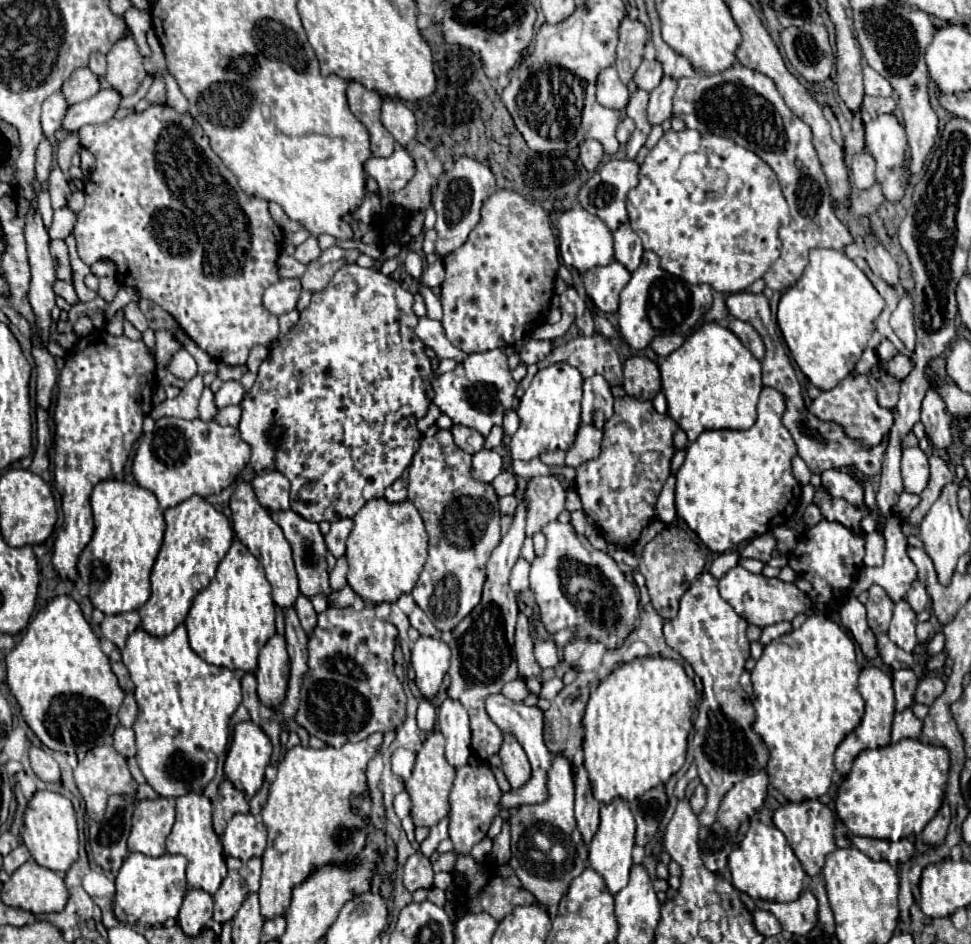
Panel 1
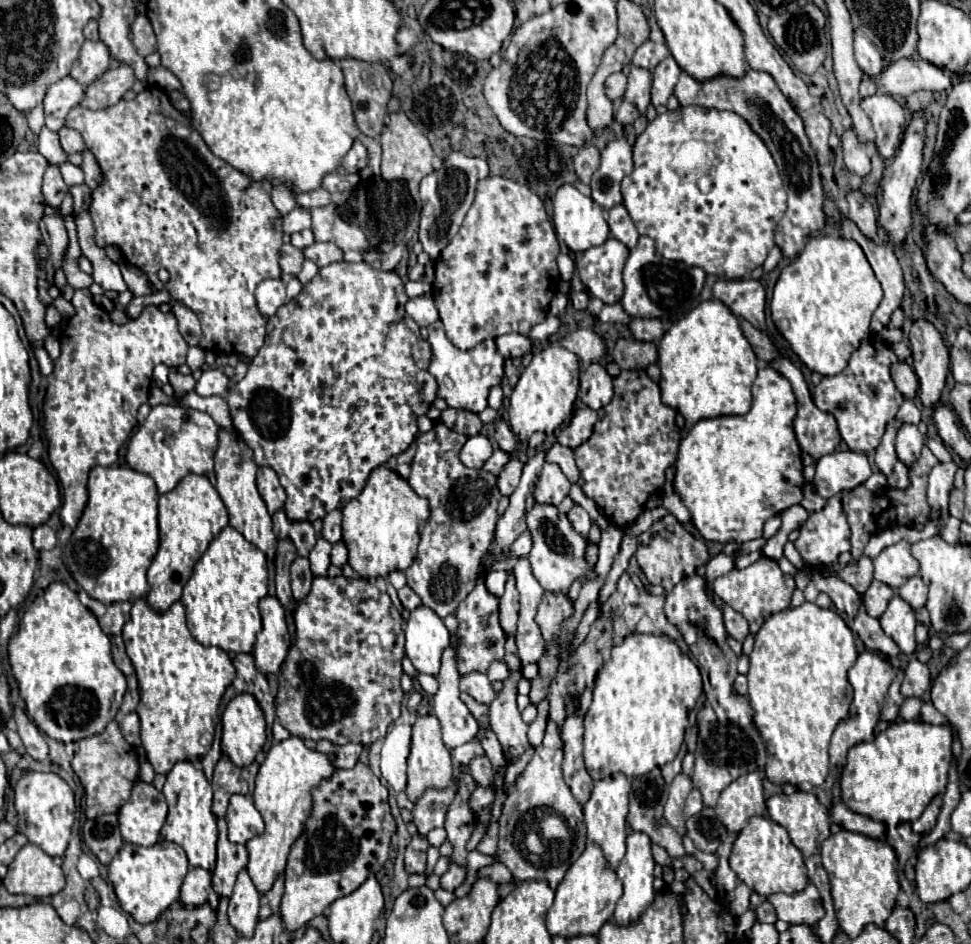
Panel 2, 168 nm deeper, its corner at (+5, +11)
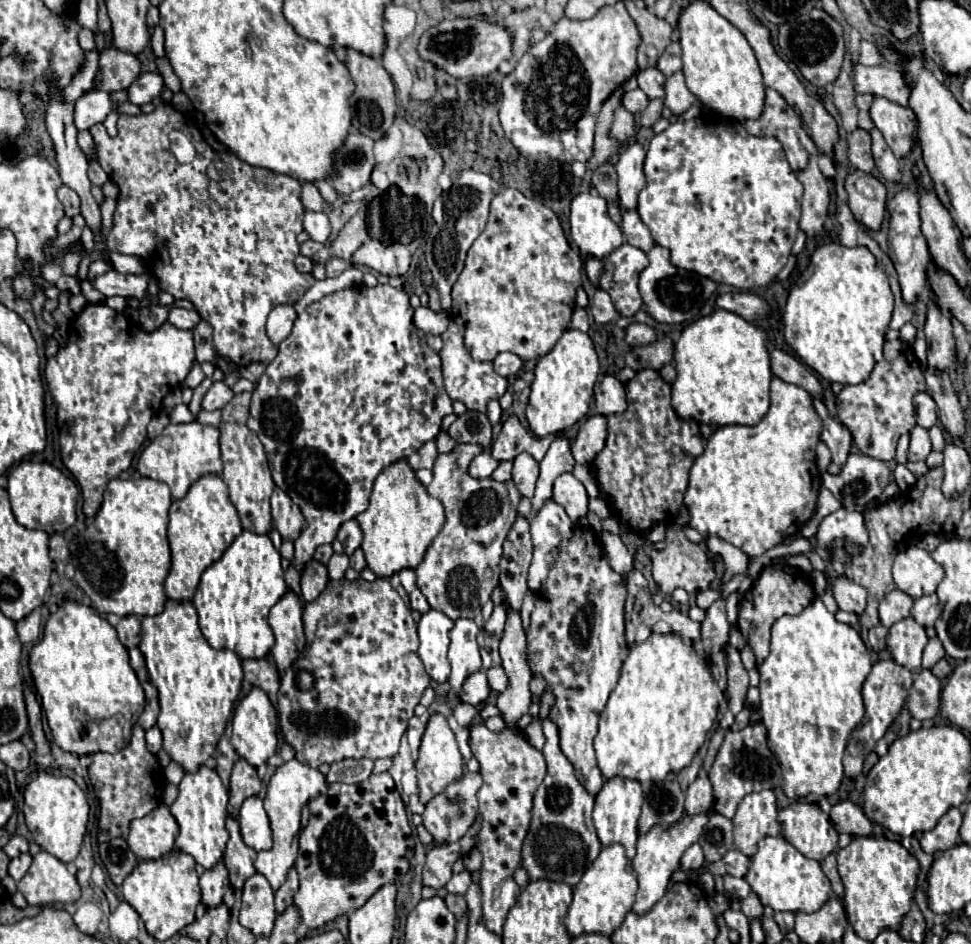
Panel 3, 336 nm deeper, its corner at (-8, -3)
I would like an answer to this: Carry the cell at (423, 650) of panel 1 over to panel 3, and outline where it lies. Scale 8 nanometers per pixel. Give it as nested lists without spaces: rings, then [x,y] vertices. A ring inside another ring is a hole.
[[[431,609],[429,613],[421,615],[419,621],[419,657],[425,665],[429,677],[437,683],[445,683],[451,673],[451,665],[447,661],[447,651],[451,645],[449,631],[453,621],[441,613]]]

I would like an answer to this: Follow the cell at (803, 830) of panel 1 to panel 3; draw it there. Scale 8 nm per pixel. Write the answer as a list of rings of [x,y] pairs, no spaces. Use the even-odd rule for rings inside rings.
[[[791,803],[779,810],[778,821],[783,837],[809,859],[823,861],[839,849],[839,835],[831,825],[829,815],[815,803]]]

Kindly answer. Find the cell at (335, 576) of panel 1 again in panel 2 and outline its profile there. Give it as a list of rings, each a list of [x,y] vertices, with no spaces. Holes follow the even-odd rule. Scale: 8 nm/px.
[[[344,541],[334,543],[334,547],[332,547],[332,565],[342,567],[346,561],[348,561],[348,549],[346,549]]]

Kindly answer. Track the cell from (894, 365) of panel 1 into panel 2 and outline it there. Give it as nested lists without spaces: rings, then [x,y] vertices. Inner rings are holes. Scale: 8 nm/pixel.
[[[908,363],[892,365],[892,379],[894,379],[898,391],[906,399],[914,399],[916,397],[916,393],[918,393],[918,377],[916,377],[914,369]]]

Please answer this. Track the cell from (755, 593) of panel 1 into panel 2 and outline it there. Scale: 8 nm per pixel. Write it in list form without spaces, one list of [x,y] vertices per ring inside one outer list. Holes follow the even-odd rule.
[[[760,557],[756,563],[752,563],[746,569],[732,569],[728,575],[716,579],[712,587],[716,595],[720,595],[734,611],[744,615],[744,619],[750,623],[750,635],[756,635],[756,631],[760,629],[760,625],[770,613],[790,607],[790,599],[796,583],[794,583],[794,577],[780,571],[774,559]]]

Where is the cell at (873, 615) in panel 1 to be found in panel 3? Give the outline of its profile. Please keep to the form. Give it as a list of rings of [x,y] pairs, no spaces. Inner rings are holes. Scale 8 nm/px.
[[[895,589],[895,591],[887,593],[885,599],[883,599],[881,605],[879,605],[881,623],[883,623],[885,627],[891,627],[891,625],[895,625],[899,619],[909,617],[911,605],[913,605],[913,599],[911,599],[909,595],[905,595],[903,591]]]

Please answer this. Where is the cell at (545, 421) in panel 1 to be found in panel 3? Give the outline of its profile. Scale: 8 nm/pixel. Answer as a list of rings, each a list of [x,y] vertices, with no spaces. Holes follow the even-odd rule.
[[[567,329],[557,341],[557,345],[535,365],[535,379],[531,383],[531,395],[525,411],[531,433],[535,437],[563,433],[579,419],[583,419],[589,411],[589,399],[593,397],[593,387],[599,371],[597,353],[589,335],[575,329]]]

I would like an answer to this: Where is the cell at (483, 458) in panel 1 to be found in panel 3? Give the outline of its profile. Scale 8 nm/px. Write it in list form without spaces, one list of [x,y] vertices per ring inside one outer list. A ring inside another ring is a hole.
[[[483,451],[481,455],[477,455],[471,465],[469,465],[469,475],[475,479],[487,479],[491,477],[491,473],[497,469],[499,461],[493,459],[493,455],[489,451]]]

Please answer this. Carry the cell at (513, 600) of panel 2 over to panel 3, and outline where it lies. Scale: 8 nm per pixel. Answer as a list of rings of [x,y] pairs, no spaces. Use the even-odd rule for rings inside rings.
[[[517,517],[505,543],[503,557],[499,563],[501,569],[501,587],[505,589],[505,601],[513,611],[521,611],[523,597],[527,593],[527,569],[533,557],[533,543],[529,535],[529,523],[523,517]]]

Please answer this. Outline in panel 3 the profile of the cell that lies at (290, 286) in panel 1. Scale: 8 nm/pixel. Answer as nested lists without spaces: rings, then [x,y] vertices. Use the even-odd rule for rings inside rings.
[[[291,303],[273,307],[273,311],[269,313],[269,319],[267,319],[267,335],[269,335],[269,339],[275,345],[279,345],[291,333],[291,327],[293,327],[295,319],[297,319],[297,311],[295,311],[295,307]]]

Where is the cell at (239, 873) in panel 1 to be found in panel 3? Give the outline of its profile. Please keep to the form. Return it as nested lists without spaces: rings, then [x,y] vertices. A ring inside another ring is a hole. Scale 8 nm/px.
[[[227,819],[227,831],[229,831],[229,843],[227,843],[227,851],[223,855],[223,863],[229,871],[229,881],[233,885],[233,889],[241,889],[243,883],[255,875],[255,857],[257,853],[253,849],[249,849],[239,833],[239,823],[237,819]]]

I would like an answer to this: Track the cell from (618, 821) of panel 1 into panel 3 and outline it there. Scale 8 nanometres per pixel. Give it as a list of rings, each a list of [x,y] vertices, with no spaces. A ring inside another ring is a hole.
[[[613,777],[605,781],[603,789],[595,797],[595,809],[593,809],[593,823],[599,835],[599,841],[603,847],[609,847],[611,843],[619,843],[625,847],[627,857],[635,857],[635,843],[637,843],[637,819],[641,815],[641,805],[643,805],[643,789],[639,781],[631,779],[619,779]]]

